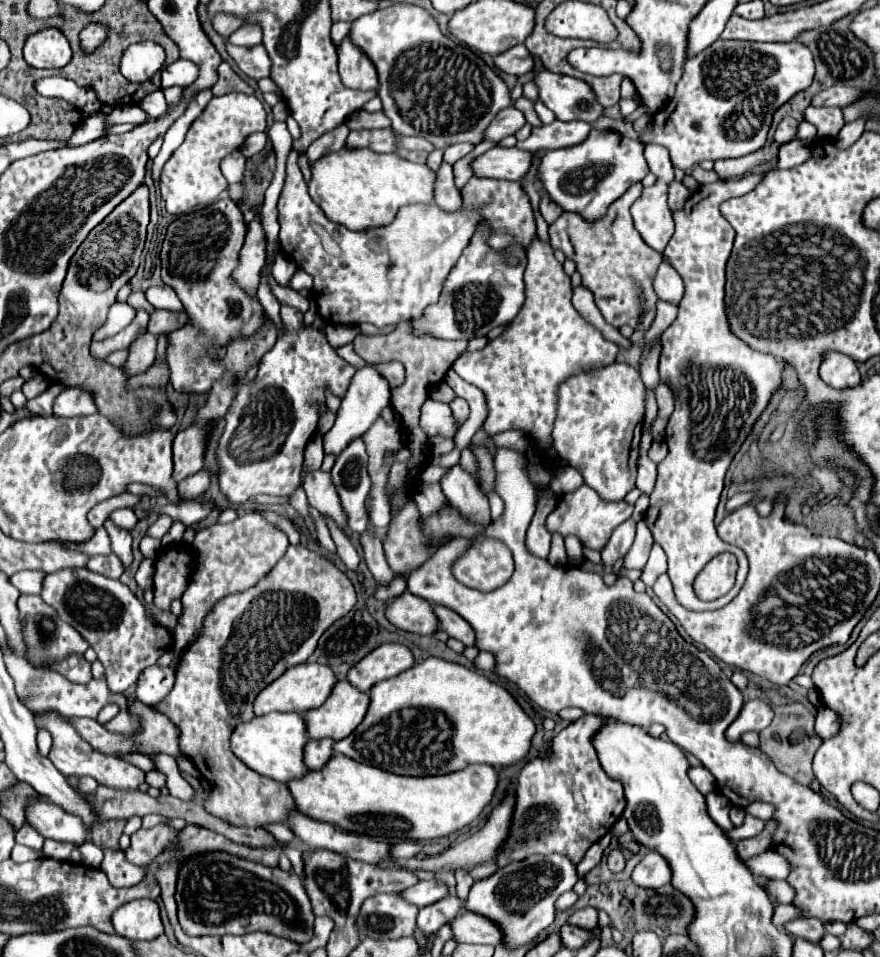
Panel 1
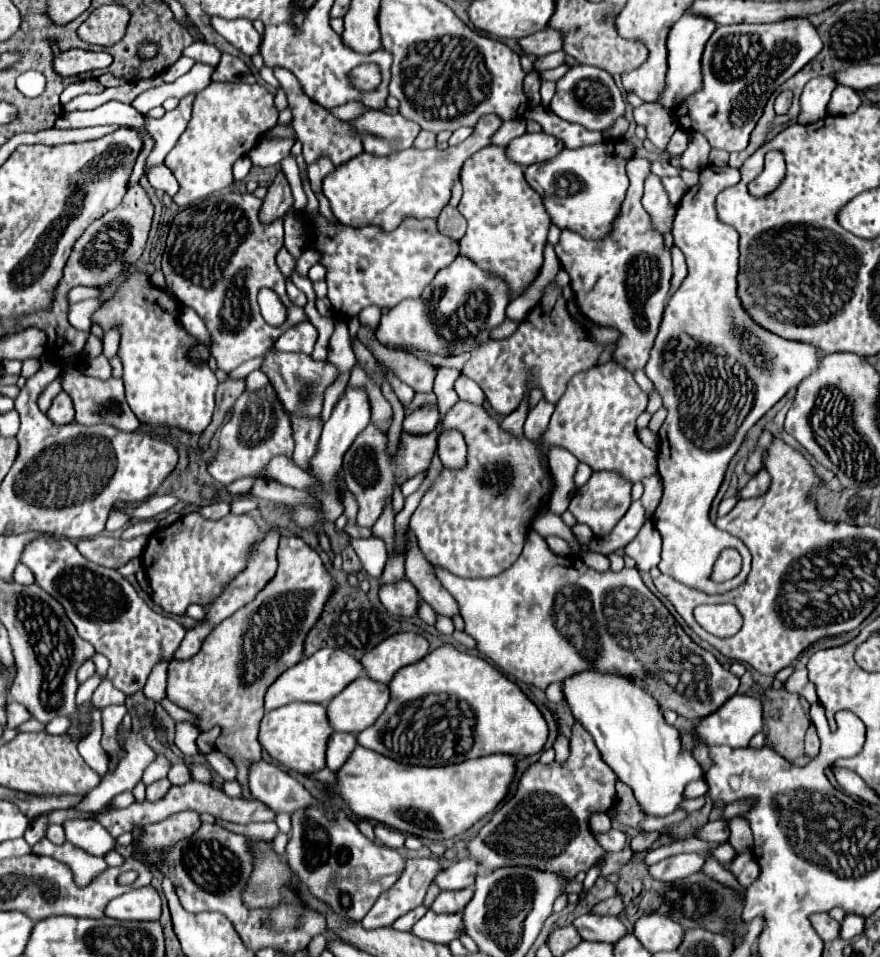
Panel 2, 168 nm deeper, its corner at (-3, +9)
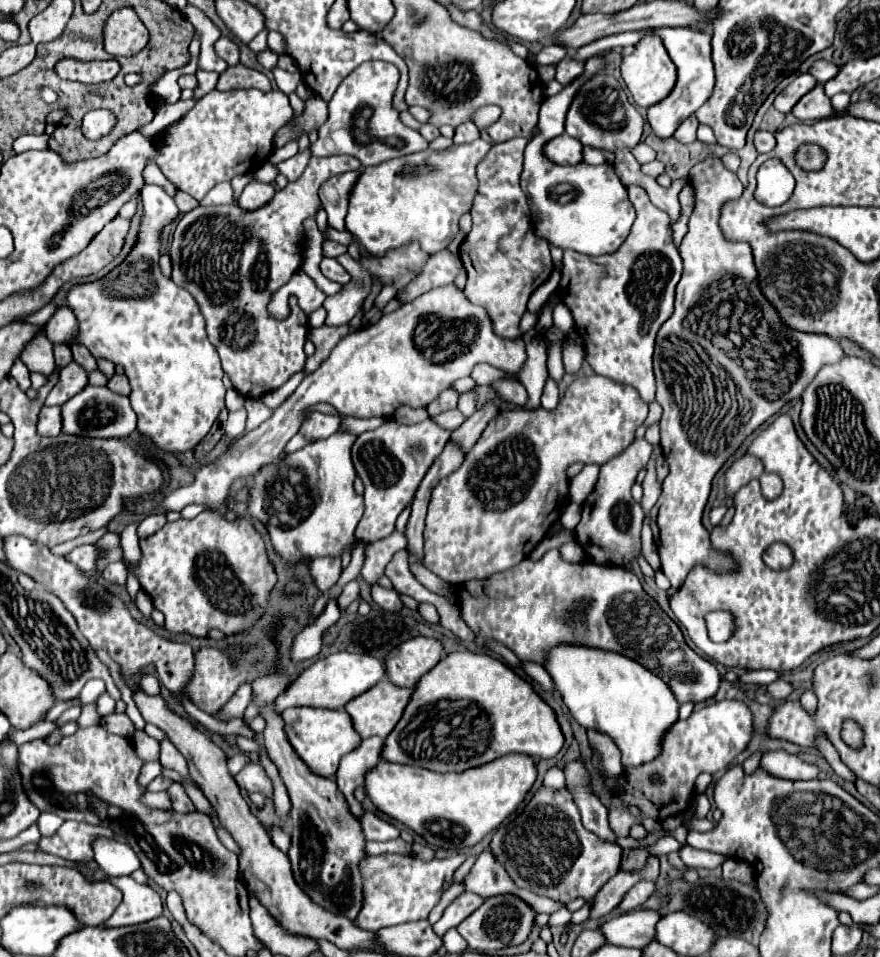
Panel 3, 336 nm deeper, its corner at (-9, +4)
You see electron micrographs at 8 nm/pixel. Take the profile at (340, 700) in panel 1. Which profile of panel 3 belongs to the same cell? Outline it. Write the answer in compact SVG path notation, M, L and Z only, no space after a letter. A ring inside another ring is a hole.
M383 680L377 688L365 692L365 696L357 696L353 704L345 704L345 712L351 716L355 732L361 738L385 738L399 722L411 692L409 688L397 688Z

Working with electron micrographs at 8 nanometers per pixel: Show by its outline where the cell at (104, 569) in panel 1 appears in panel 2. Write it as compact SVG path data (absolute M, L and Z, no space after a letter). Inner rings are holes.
M97 535L91 539L77 541L77 549L83 557L97 565L105 565L111 569L117 569L125 565L129 559L135 559L143 553L143 547L147 543L147 537L137 537L131 541L111 537L111 535Z

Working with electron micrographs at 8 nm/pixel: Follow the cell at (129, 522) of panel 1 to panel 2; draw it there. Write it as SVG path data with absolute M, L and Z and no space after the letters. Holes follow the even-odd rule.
M111 509L109 519L107 519L107 527L105 527L105 531L115 533L115 531L119 531L125 523L129 523L129 517L127 517L125 513L119 513L117 509Z

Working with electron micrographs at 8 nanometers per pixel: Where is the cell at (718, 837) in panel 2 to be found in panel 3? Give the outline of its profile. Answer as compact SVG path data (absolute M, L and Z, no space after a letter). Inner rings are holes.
M665 836L661 840L657 840L655 846L649 846L649 854L657 854L657 856L663 856L663 854L669 854L669 852L679 852L683 848L681 842L677 842L675 838L671 836Z

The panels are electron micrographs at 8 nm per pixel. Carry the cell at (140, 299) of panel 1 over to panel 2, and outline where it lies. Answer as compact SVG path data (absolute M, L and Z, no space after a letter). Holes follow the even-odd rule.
M112 329L104 332L102 338L103 351L102 354L105 355L107 359L114 357L119 348L120 335L117 329Z

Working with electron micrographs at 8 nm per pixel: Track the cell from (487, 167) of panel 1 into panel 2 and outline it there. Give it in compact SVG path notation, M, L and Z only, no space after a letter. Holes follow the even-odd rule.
M525 133L507 145L507 155L511 161L527 167L553 159L561 149L563 143L549 133Z

